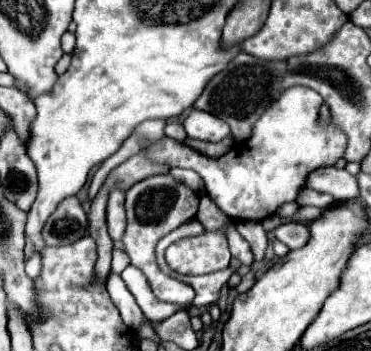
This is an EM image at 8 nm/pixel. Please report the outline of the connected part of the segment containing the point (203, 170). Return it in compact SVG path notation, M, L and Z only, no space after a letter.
M303 85L285 89L255 123L251 137L245 143L235 145L215 159L201 155L193 147L167 135L157 141L147 141L141 151L153 163L197 171L211 201L233 221L263 221L283 203L295 201L311 171L335 165L335 161L343 157L347 137L337 133L339 129L335 129L335 125L321 127L317 123L321 105L323 99L313 89Z

